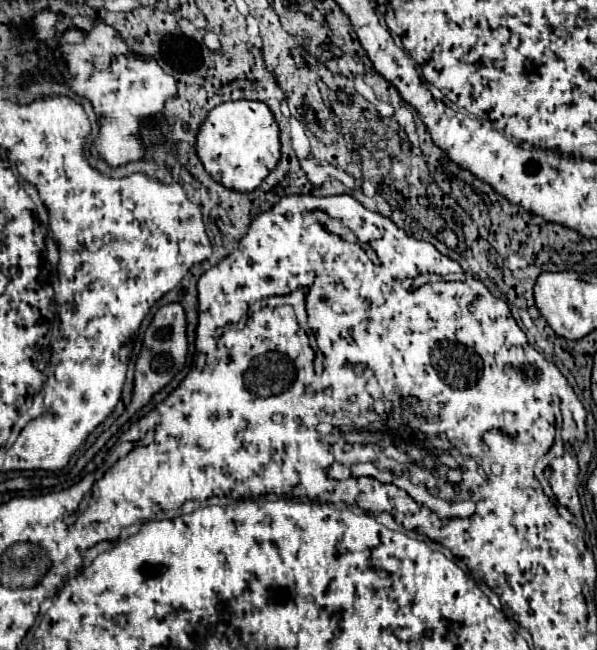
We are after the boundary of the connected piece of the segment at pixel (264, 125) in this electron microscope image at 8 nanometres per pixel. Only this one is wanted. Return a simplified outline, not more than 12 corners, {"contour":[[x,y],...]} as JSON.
{"contour":[[261,101],[213,107],[197,155],[223,187],[253,191],[281,157]]}

